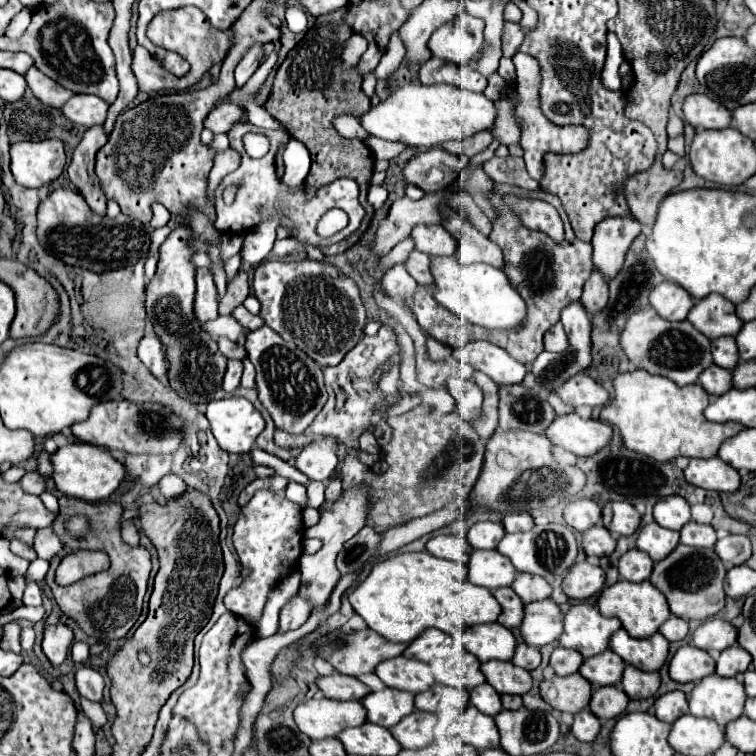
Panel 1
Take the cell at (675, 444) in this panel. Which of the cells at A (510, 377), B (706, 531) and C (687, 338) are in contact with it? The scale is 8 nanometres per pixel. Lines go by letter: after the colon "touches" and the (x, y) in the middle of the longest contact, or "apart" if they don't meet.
A: apart
B: apart
C: touches (663, 377)

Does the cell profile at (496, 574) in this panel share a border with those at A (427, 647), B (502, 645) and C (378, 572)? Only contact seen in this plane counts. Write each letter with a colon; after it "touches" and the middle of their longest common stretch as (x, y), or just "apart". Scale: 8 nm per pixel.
A: apart
B: apart
C: touches (474, 583)

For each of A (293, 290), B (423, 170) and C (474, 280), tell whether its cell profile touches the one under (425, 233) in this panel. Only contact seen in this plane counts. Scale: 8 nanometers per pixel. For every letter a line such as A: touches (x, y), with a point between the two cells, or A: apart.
A: apart
B: apart
C: touches (442, 255)

